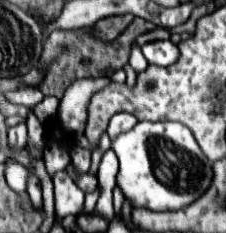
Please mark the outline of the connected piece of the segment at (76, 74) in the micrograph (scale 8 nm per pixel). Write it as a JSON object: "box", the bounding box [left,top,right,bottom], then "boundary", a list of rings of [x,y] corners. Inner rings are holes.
{"box":[38,18,156,100],"boundary":[[[134,18],[134,22],[126,28],[126,32],[122,32],[122,36],[118,36],[118,40],[114,40],[110,44],[104,44],[104,42],[92,38],[88,34],[90,28],[80,28],[80,30],[74,30],[74,32],[52,32],[52,36],[44,42],[44,50],[42,50],[42,58],[40,58],[40,64],[46,64],[46,80],[38,88],[44,92],[44,96],[56,96],[58,100],[62,100],[66,88],[74,80],[108,76],[108,74],[112,74],[114,68],[118,68],[118,66],[124,68],[128,64],[134,40],[140,34],[150,32],[154,28],[156,28],[154,24],[150,24],[142,18]],[[62,46],[66,48],[66,52],[60,50]],[[58,52],[62,52],[62,56],[58,56]]]}

